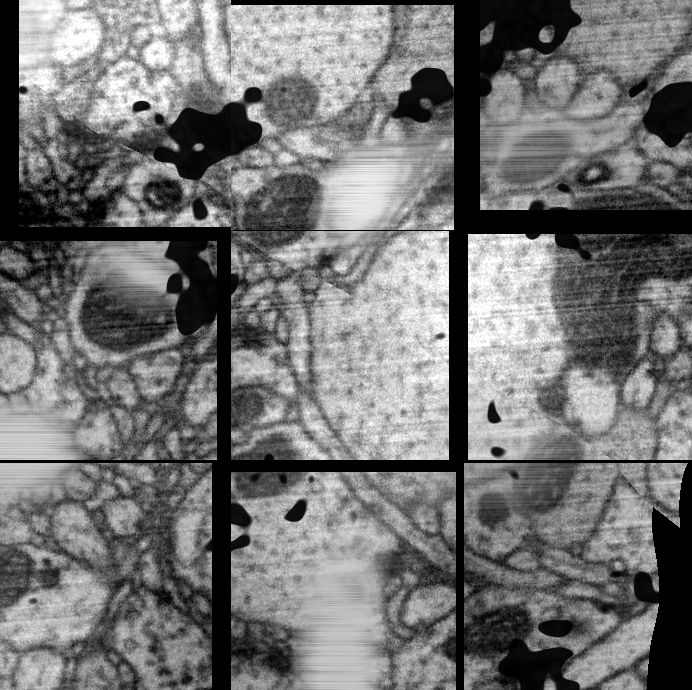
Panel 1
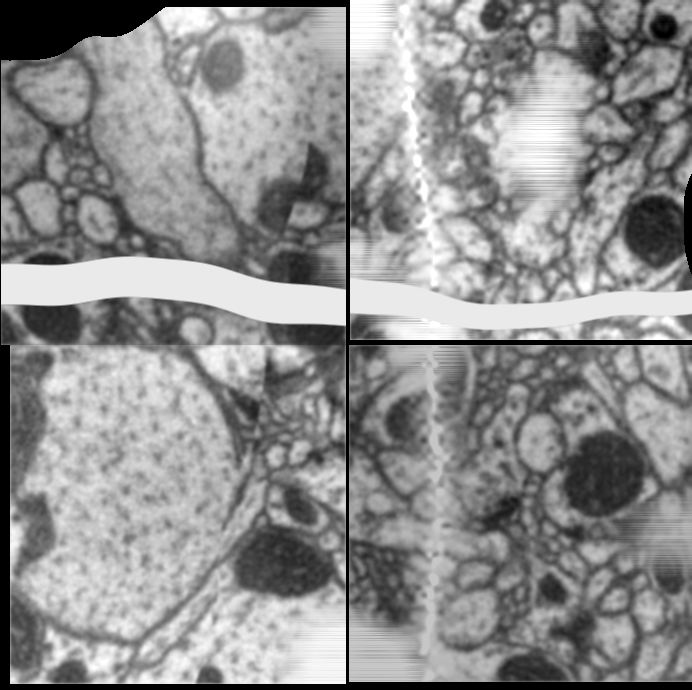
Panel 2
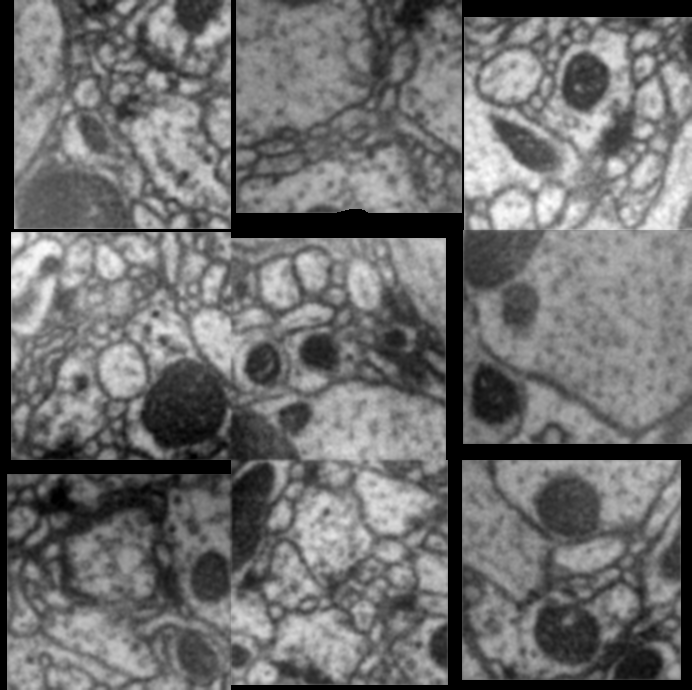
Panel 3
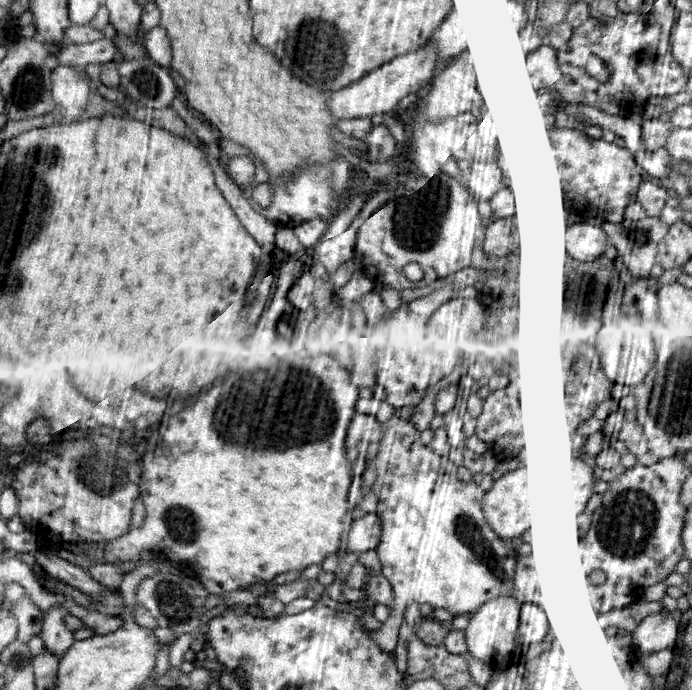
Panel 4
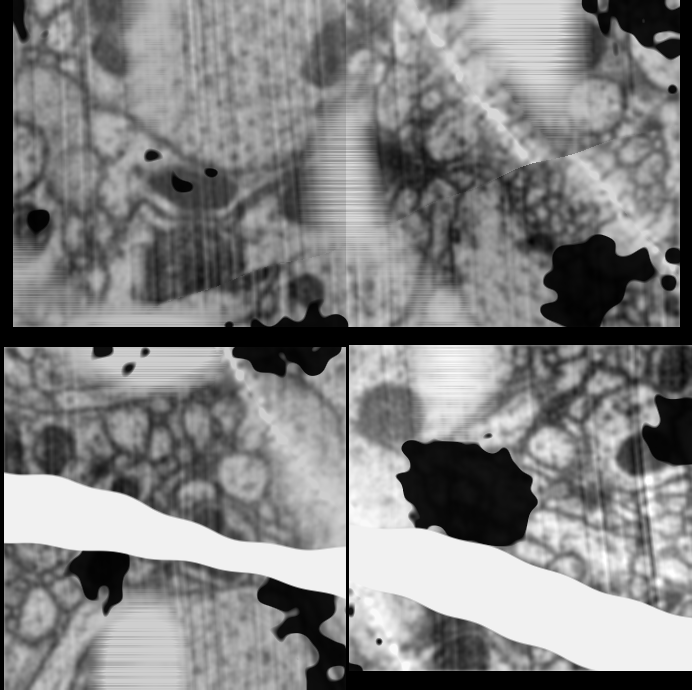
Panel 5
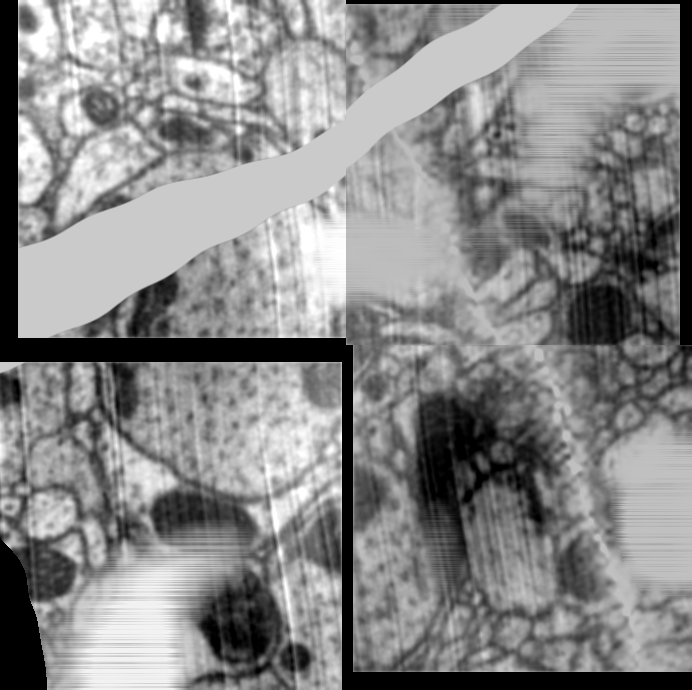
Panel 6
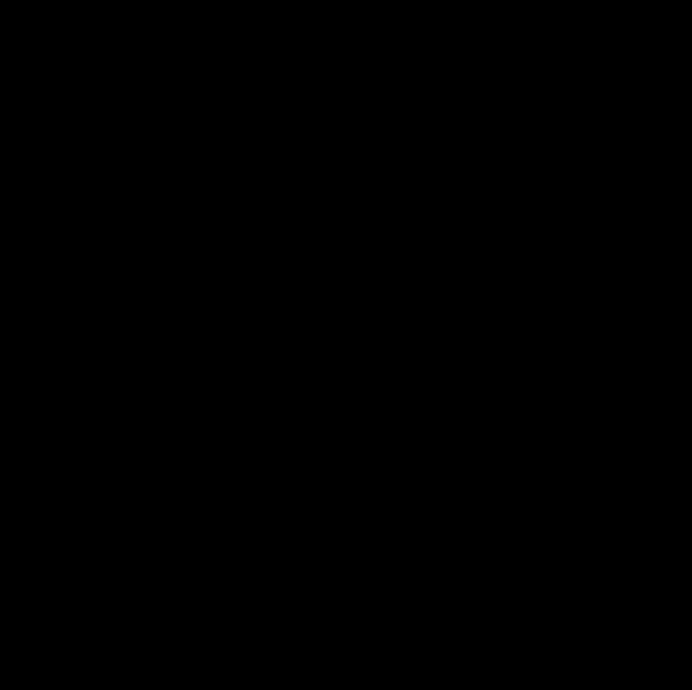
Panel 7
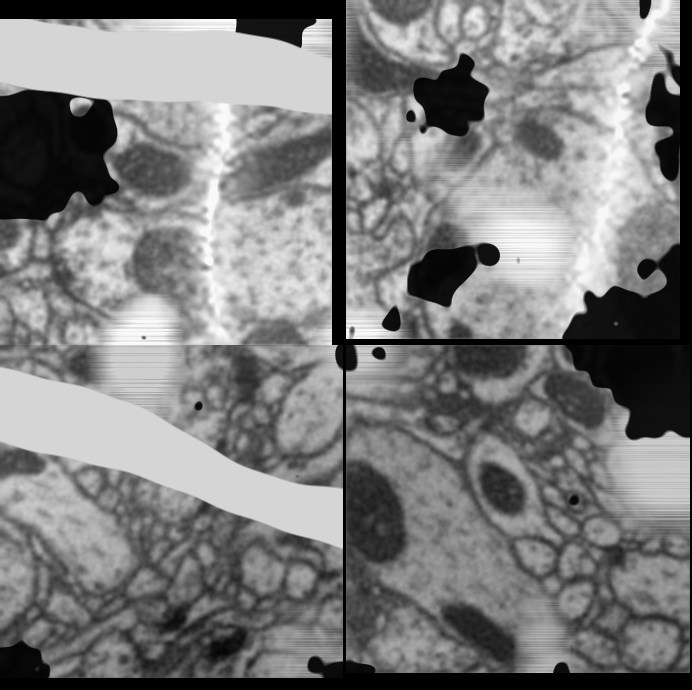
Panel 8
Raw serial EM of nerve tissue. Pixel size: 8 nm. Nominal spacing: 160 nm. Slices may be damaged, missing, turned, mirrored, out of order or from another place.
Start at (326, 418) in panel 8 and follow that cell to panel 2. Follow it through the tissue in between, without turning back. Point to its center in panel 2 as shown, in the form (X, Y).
(473, 616)

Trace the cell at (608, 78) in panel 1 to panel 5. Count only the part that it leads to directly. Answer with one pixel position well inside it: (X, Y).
(129, 427)

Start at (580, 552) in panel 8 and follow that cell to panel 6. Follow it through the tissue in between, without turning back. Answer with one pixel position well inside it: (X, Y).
(545, 290)

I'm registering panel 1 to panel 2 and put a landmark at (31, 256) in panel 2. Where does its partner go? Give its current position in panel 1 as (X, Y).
(579, 122)

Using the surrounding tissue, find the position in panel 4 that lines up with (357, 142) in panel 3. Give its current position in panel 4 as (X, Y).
(343, 594)

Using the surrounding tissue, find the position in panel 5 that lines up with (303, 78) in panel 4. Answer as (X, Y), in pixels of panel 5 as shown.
(386, 449)

